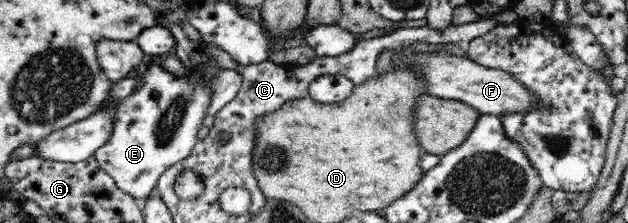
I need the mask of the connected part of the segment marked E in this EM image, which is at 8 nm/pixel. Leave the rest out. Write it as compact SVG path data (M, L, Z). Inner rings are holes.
M151 65L141 76L139 88L120 101L112 134L94 156L100 168L116 181L122 192L127 192L140 203L148 200L160 176L191 154L199 142L198 130L203 127L212 103L212 76L218 76L220 72L222 67L206 65L197 73L175 76L162 65ZM197 79L200 79L200 84L193 84ZM154 92L159 95L154 96Z

